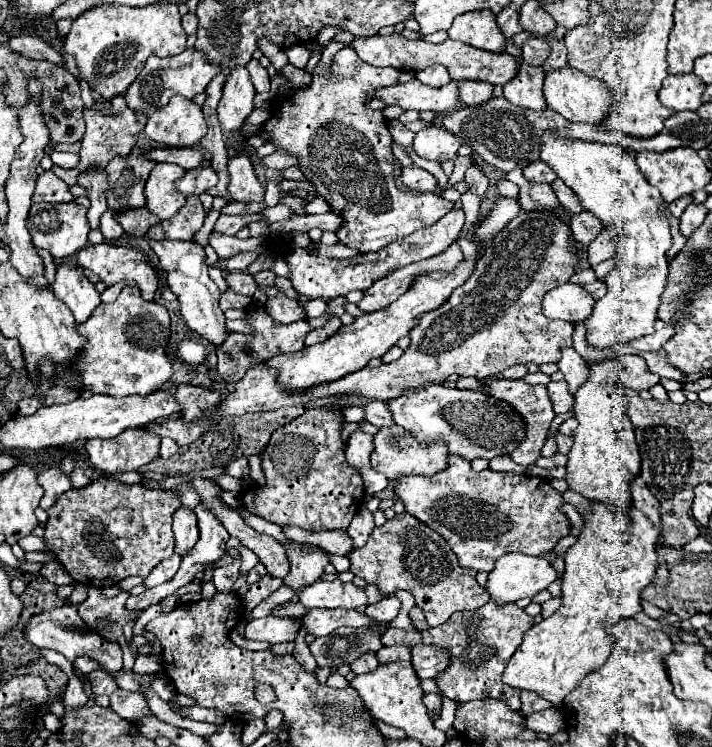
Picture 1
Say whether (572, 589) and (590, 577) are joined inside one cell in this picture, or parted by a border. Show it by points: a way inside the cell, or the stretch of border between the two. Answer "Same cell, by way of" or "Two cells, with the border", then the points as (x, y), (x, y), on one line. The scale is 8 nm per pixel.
Same cell, by way of (584, 589)

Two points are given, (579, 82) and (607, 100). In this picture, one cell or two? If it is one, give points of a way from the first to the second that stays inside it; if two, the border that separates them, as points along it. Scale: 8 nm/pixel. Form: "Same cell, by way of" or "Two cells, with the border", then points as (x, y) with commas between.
Same cell, by way of (592, 95)

